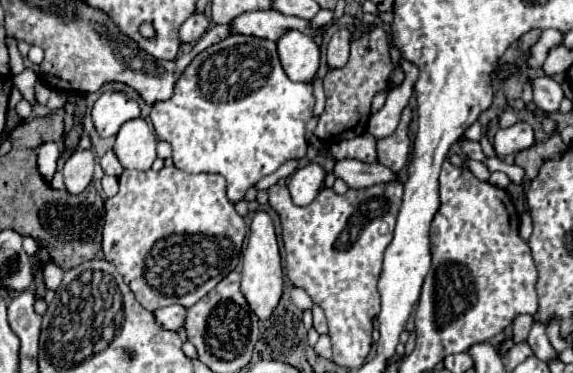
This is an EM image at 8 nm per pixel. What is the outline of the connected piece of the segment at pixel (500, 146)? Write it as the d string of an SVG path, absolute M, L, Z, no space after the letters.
M516 123L512 127L500 129L494 137L494 149L498 157L506 157L510 153L524 151L532 147L534 141L534 129L528 123Z

